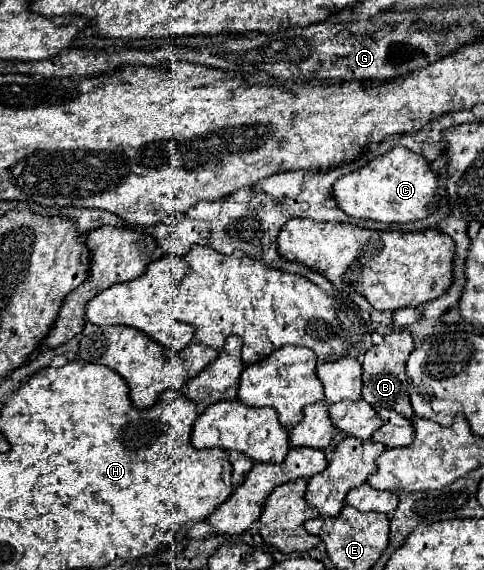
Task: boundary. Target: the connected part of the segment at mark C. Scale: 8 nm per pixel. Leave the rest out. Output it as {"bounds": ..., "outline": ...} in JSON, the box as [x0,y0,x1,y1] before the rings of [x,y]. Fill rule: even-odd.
{"bounds":[334,146,438,224],"outline":[[[396,146],[384,156],[374,158],[360,170],[350,172],[340,180],[336,180],[334,200],[340,210],[344,210],[348,216],[354,218],[386,224],[414,222],[426,218],[436,210],[438,204],[436,190],[438,190],[438,178],[430,170],[428,162],[418,154],[402,146]]]}

